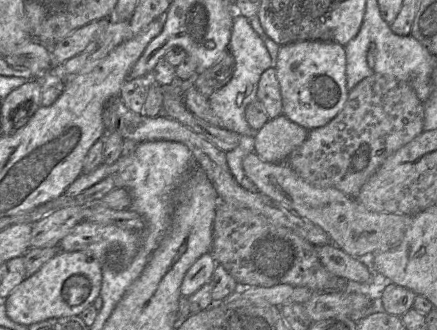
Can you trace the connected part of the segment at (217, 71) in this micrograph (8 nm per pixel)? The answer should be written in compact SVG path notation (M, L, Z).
M226 50L212 66L196 75L193 85L208 98L231 79L233 72L234 57Z

